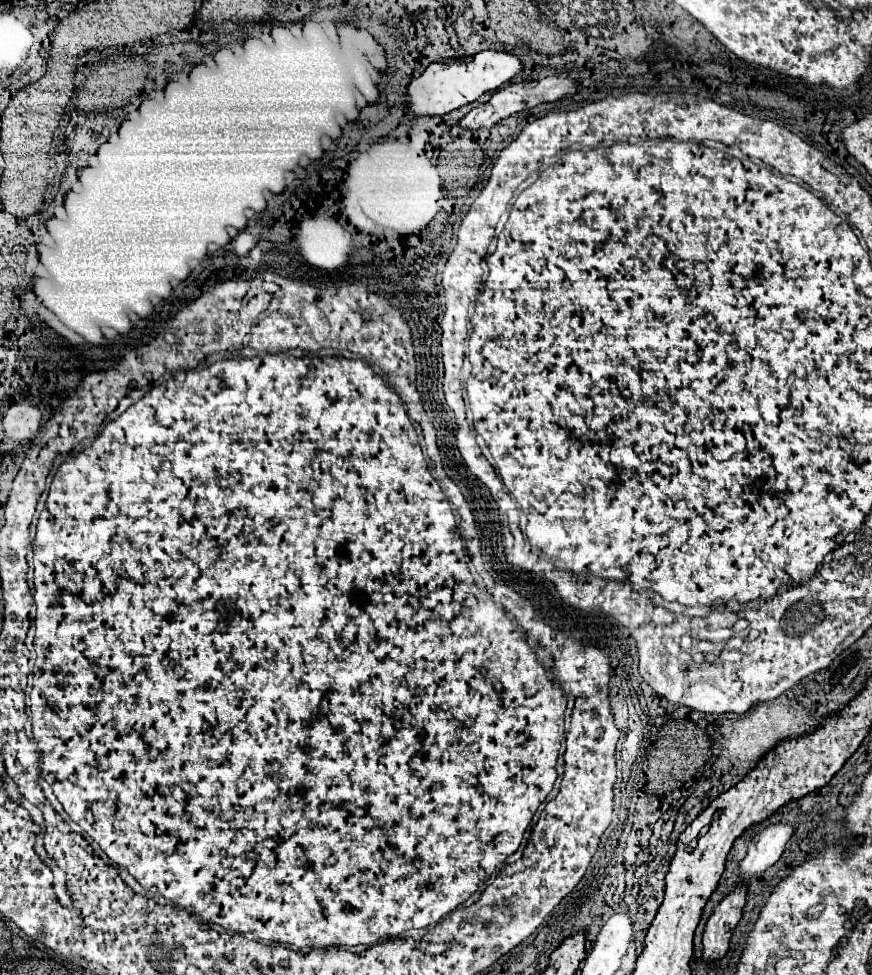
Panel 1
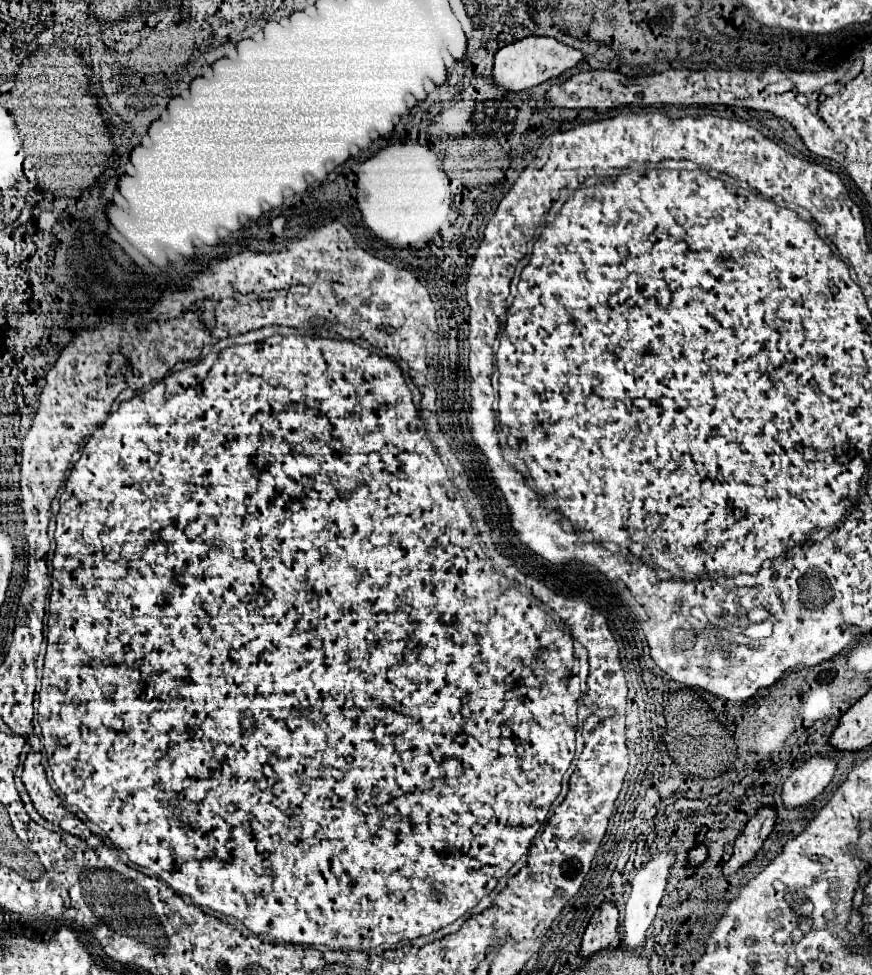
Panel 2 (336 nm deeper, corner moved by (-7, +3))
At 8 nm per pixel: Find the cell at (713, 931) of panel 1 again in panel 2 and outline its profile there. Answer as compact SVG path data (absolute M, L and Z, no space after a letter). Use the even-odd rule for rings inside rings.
M761 806L757 814L745 824L741 836L737 836L733 844L733 854L731 858L723 864L723 874L735 874L745 862L749 862L757 850L763 846L765 838L771 834L773 824L775 824L777 812L773 806Z

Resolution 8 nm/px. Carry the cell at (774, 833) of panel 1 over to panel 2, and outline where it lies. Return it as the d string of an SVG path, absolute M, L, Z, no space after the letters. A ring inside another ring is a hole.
M811 756L805 764L793 770L783 784L783 802L787 808L809 804L833 780L837 760L833 756Z

